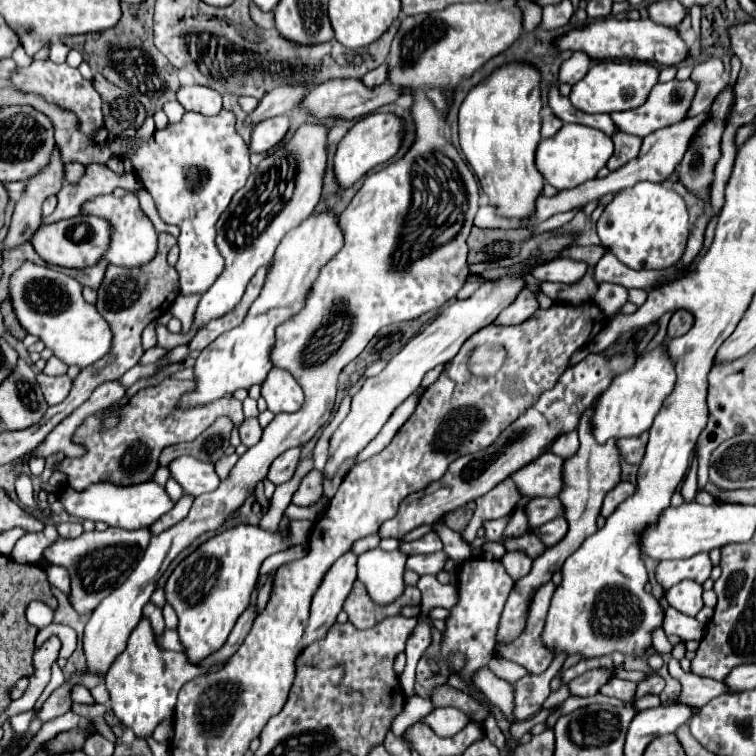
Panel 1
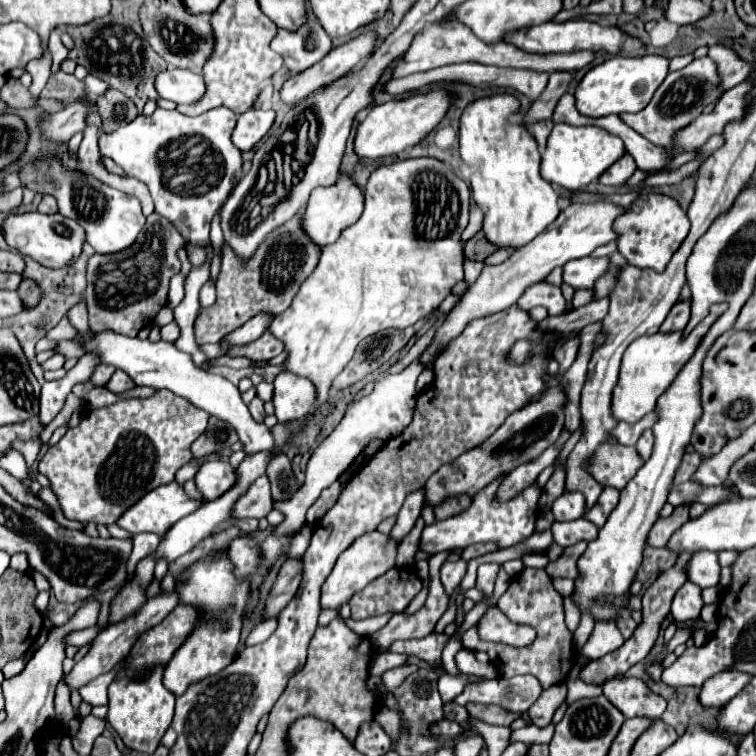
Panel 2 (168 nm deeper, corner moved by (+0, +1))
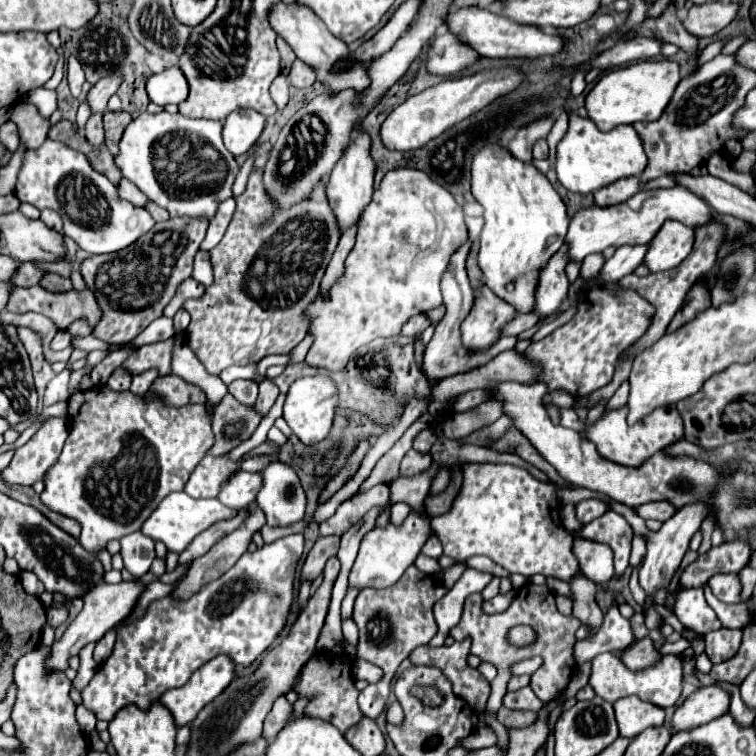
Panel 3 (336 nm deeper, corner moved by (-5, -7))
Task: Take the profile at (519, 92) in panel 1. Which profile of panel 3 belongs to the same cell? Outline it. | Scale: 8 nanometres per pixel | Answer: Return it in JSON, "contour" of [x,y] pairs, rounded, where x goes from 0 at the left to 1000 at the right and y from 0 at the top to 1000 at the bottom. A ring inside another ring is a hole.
{"contour":[[[660,193],[639,196],[628,206],[623,222],[623,251],[631,267],[642,275],[642,296],[639,296],[636,328],[634,328],[634,354],[639,360],[642,376],[655,392],[676,402],[684,415],[708,413],[708,381],[713,376],[713,362],[734,333],[731,325],[724,325],[724,317],[729,312],[737,312],[737,320],[745,320],[747,307],[753,302],[753,288],[742,259],[734,254],[729,241],[705,222],[705,217],[689,217],[668,196]],[[673,373],[679,376],[679,384],[671,384]]]}

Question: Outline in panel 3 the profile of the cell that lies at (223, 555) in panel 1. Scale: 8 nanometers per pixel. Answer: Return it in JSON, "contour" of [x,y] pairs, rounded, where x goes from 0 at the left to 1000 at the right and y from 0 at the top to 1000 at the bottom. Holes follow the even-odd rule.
{"contour":[[[287,868],[269,878],[239,910],[229,910],[213,921],[213,931],[226,942],[231,960],[247,960],[261,950],[271,931],[284,926],[308,899],[308,878],[298,868]]]}

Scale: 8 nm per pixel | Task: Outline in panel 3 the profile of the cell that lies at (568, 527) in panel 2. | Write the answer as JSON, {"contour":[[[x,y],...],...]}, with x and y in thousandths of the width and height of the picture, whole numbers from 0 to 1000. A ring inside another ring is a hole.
{"contour":[[[763,712],[758,725],[769,757],[787,772],[806,770],[811,765],[811,728],[795,717]]]}

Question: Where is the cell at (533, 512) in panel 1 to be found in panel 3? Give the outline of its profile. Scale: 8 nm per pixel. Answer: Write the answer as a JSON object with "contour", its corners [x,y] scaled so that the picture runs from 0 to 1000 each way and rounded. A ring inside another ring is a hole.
{"contour":[[[779,659],[779,661],[769,661],[769,664],[763,667],[763,685],[766,685],[771,693],[776,693],[776,690],[784,690],[784,688],[795,685],[795,680],[800,680],[800,677],[806,677],[806,675],[808,675],[806,667],[800,667],[798,661],[792,661],[792,659]]]}

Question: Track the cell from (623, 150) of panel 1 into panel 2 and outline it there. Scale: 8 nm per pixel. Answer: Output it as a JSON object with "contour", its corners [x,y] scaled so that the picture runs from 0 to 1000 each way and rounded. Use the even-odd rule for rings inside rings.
{"contour":[[[828,201],[817,214],[812,214],[812,217],[794,233],[794,243],[802,243],[802,246],[823,246],[823,243],[836,233],[839,225],[841,225],[841,214],[836,212],[836,204]]]}

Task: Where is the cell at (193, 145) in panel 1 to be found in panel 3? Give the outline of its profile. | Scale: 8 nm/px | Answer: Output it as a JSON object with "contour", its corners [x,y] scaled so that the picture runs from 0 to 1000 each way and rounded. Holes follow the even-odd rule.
{"contour":[[[189,148],[187,153],[176,156],[173,164],[165,169],[163,183],[157,188],[157,206],[152,214],[163,233],[173,238],[197,265],[213,270],[224,278],[226,286],[276,286],[282,288],[290,272],[290,265],[306,262],[306,243],[316,228],[316,217],[311,214],[308,204],[300,201],[292,185],[292,161],[266,159],[266,156],[247,156],[242,151],[197,151]]]}

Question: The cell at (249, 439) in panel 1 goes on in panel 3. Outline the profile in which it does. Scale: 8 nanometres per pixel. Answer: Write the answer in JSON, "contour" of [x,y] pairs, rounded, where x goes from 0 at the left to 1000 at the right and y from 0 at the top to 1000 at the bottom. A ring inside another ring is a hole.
{"contour":[[[348,503],[343,508],[343,524],[340,524],[340,532],[337,532],[337,540],[345,545],[345,548],[353,548],[356,540],[364,534],[369,524],[369,513],[364,505],[358,503]]]}

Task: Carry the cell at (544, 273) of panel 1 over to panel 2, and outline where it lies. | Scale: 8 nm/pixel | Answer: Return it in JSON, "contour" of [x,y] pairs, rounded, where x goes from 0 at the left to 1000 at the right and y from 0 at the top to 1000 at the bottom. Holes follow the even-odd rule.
{"contour":[[[772,341],[772,344],[754,344],[746,349],[746,373],[754,376],[759,384],[765,381],[786,381],[786,373],[802,360],[804,341]]]}

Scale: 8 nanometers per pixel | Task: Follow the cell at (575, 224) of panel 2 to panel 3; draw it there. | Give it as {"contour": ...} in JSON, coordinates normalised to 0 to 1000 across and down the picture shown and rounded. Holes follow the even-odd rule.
{"contour":[[[906,246],[893,249],[869,249],[869,251],[845,251],[829,270],[813,270],[806,275],[771,275],[766,278],[753,296],[753,307],[747,320],[753,323],[755,344],[771,344],[784,333],[798,333],[803,325],[824,325],[824,323],[858,323],[864,312],[872,307],[874,296],[882,291],[896,291],[911,302],[922,302],[935,296],[943,288],[940,275],[933,265],[917,257]]]}

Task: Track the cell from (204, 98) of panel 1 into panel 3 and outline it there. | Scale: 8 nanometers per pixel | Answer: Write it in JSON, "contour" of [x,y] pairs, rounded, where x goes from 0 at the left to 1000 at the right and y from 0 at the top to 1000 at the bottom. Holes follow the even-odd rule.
{"contour":[[[221,90],[210,98],[200,98],[192,108],[192,119],[197,132],[218,140],[218,138],[239,138],[250,124],[250,114],[245,101],[239,101],[237,90]]]}

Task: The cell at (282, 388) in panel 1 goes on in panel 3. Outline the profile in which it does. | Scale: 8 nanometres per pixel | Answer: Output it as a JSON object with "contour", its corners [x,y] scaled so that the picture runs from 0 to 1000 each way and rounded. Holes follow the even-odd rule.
{"contour":[[[430,495],[401,497],[401,500],[390,503],[380,519],[380,529],[374,537],[374,553],[382,561],[382,566],[388,569],[388,574],[403,590],[417,590],[433,579],[438,561],[440,561],[443,537],[446,537],[446,511],[435,497],[430,497]]]}

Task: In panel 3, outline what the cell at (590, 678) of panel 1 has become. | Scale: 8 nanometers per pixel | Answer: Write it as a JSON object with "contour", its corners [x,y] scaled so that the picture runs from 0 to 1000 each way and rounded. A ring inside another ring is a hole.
{"contour":[[[959,717],[925,735],[901,759],[901,778],[933,775],[943,759],[978,759],[993,741],[993,722],[988,717]]]}

